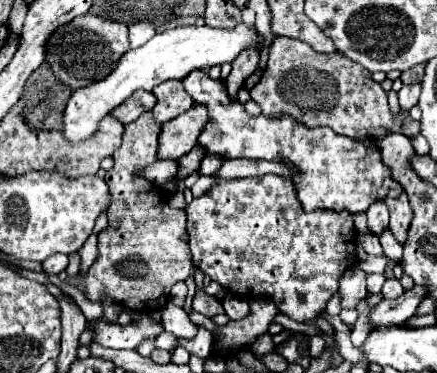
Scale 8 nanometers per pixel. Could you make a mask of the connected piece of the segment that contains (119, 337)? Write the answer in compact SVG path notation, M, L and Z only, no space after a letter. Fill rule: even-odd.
M141 315L137 321L133 321L125 327L99 321L91 329L95 329L95 333L97 333L93 343L99 343L99 345L111 347L111 349L137 349L139 343L143 343L147 339L157 339L159 333L163 331L163 325L149 315Z

